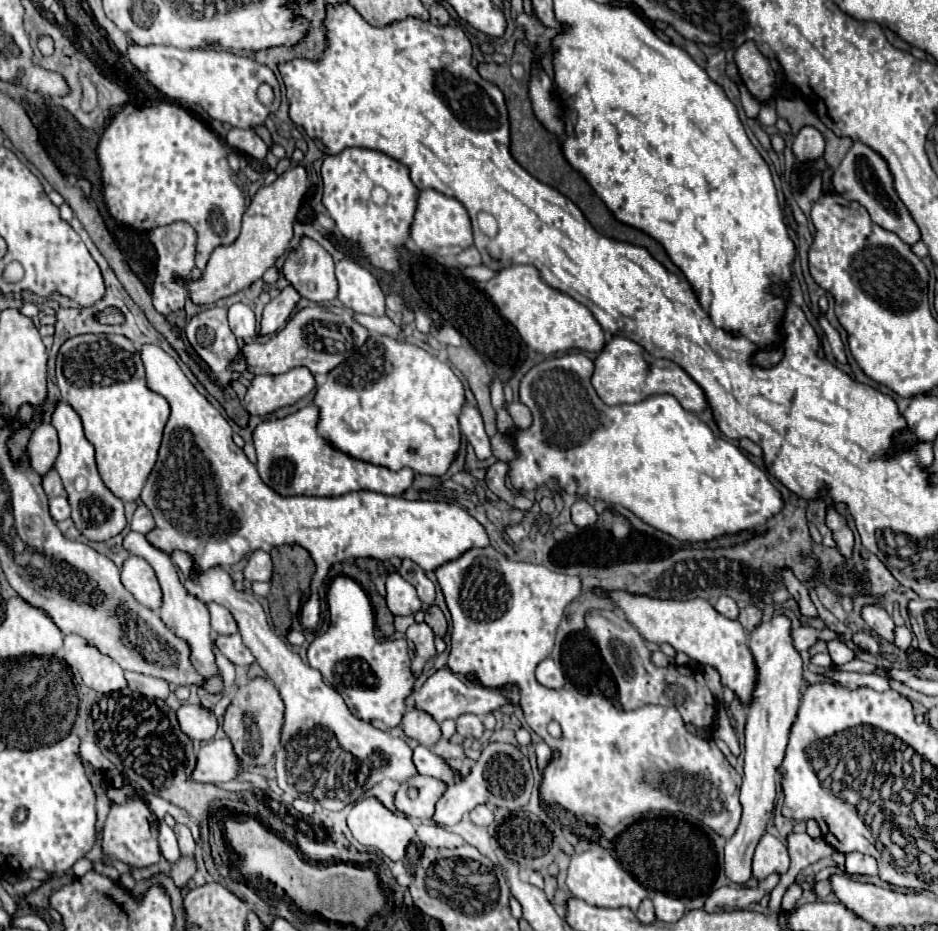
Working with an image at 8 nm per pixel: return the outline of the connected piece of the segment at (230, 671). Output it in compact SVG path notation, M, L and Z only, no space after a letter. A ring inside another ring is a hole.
M212 637L213 651L216 658L216 664L221 671L221 675L223 677L223 696L225 698L230 698L229 692L232 691L232 684L235 681L235 668L234 665L218 650L215 645L215 638Z

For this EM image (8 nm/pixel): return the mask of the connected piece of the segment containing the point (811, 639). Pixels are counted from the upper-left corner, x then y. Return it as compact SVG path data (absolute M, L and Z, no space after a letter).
M801 626L797 630L793 630L793 640L795 640L795 648L799 652L803 650L809 650L811 646L815 646L817 640L823 640L823 642L829 642L829 640L835 640L835 638L841 638L837 632L829 630L829 628L811 628L811 626Z

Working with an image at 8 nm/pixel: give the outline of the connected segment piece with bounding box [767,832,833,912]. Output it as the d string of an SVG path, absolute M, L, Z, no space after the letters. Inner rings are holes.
M791 832L787 836L787 848L791 852L791 868L787 870L787 874L781 878L779 886L769 894L769 912L775 912L781 908L781 898L783 898L783 892L795 882L795 876L811 866L813 862L821 860L821 858L829 858L833 854L833 848L821 840L821 842L815 842L807 832Z

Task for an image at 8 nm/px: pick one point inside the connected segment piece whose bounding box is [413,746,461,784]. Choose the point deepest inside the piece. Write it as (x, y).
(427, 763)

